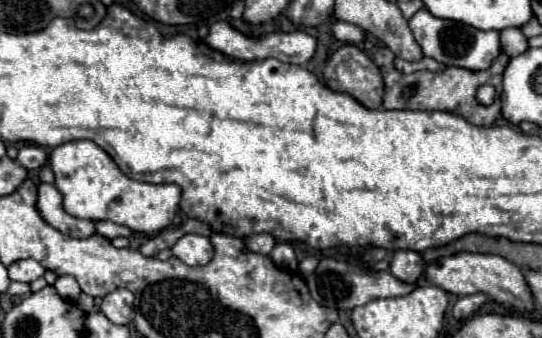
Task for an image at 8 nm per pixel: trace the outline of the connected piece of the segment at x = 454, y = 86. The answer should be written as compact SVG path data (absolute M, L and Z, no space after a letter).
M381 47L373 55L375 65L379 67L383 81L385 81L385 95L383 95L383 107L385 109L419 109L419 111L447 111L447 113L457 113L463 119L467 119L473 125L481 127L491 127L493 121L497 119L501 105L481 105L475 99L475 93L481 85L501 85L501 75L503 69L509 61L505 53L501 53L495 63L487 71L467 71L459 67L447 67L443 73L431 73L431 71L415 71L415 73L401 73L395 69L395 55L387 49Z

